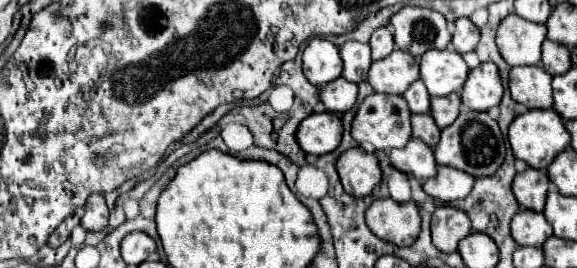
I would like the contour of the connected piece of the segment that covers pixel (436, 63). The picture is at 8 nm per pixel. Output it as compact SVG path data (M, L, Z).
M429 49L419 57L421 81L431 97L445 97L459 91L467 79L469 67L457 51Z

